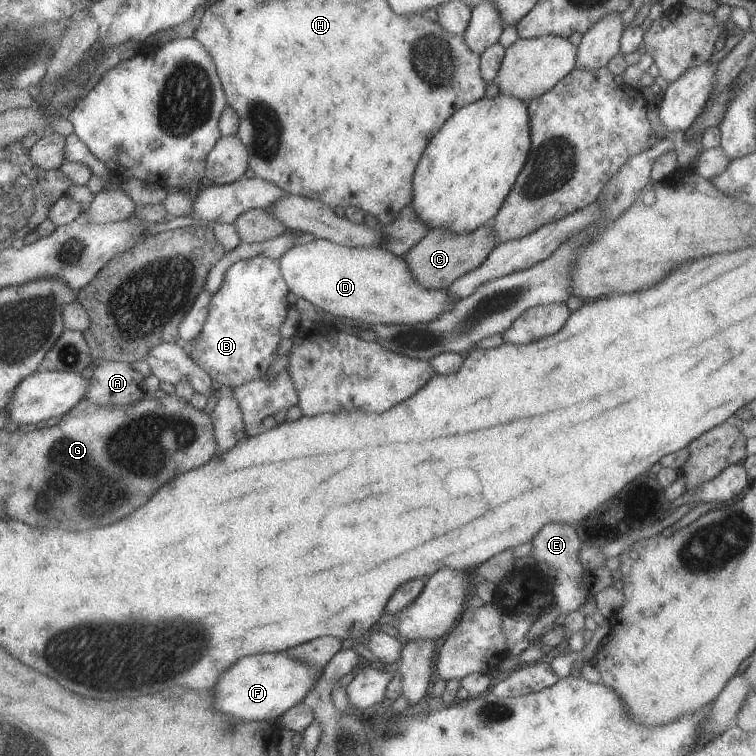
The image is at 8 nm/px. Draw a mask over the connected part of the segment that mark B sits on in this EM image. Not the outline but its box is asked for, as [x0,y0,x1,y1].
[193,254,290,389]

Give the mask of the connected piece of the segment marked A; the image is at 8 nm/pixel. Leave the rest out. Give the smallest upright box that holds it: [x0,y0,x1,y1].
[88,361,150,406]

